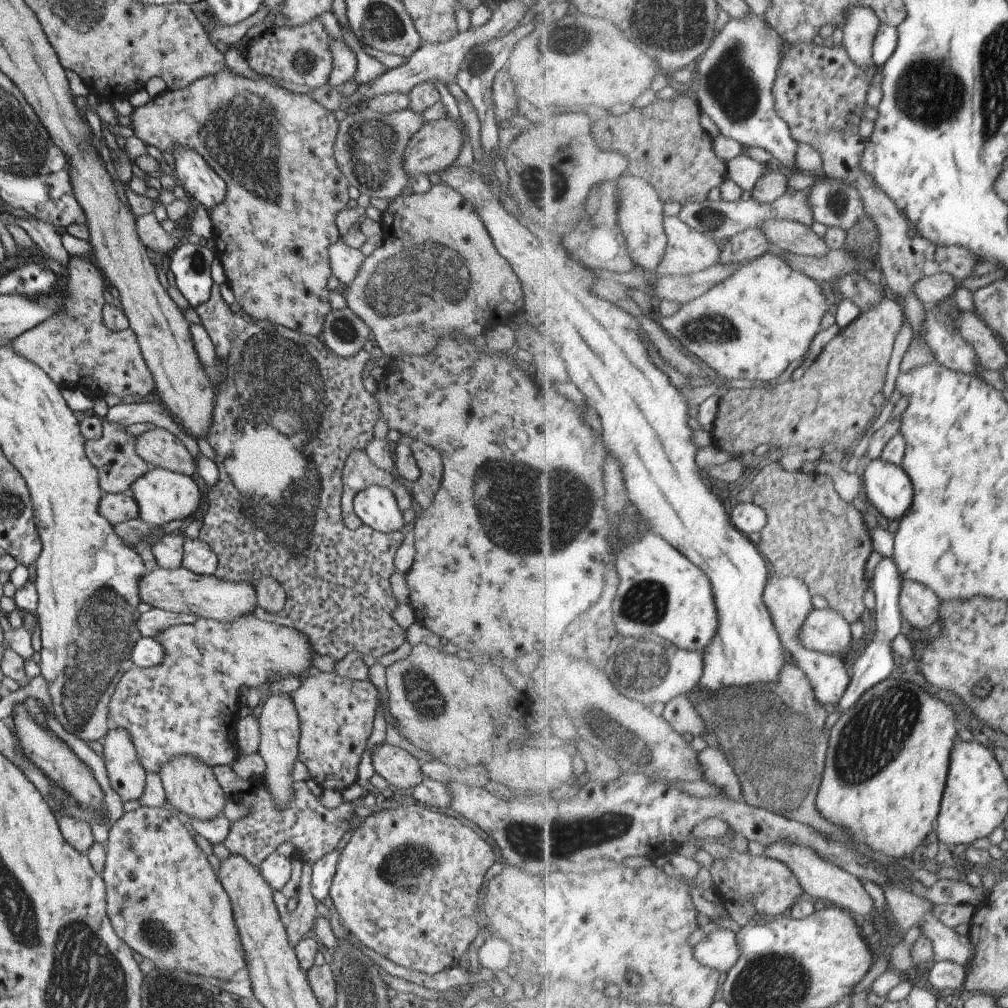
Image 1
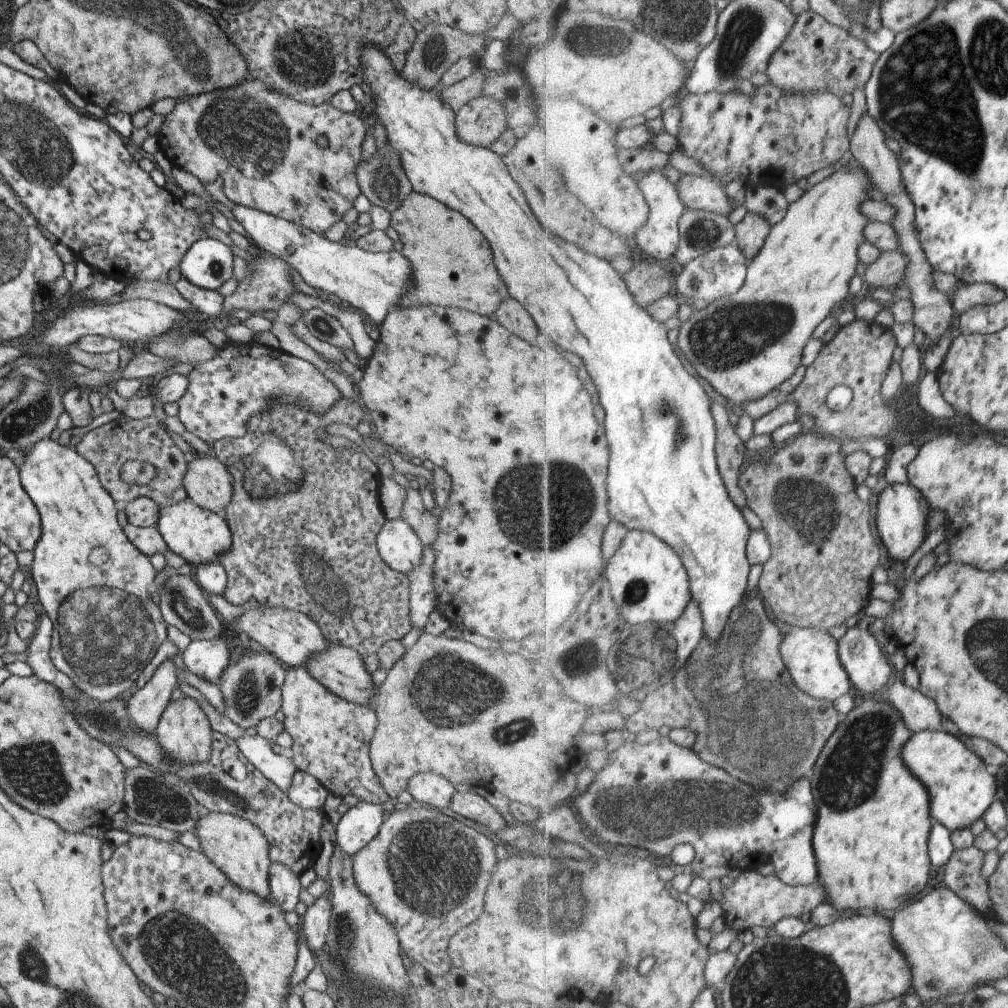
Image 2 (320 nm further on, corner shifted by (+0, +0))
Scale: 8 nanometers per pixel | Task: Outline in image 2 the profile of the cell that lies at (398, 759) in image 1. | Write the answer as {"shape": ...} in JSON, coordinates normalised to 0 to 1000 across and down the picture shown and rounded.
{"shape":[[[416,767],[405,774],[404,786],[409,790],[410,796],[426,798],[430,802],[441,802],[451,786],[449,779],[441,772],[430,767]]]}

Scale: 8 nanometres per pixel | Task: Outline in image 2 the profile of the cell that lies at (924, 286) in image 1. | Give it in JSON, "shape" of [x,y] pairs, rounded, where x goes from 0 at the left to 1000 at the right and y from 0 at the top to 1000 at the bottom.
{"shape":[[[985,281],[951,282],[945,294],[945,305],[952,312],[969,303],[986,303],[998,297],[998,288]]]}

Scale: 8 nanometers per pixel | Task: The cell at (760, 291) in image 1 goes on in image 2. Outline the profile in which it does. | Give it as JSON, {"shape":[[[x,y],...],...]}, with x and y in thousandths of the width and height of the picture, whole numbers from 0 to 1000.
{"shape":[[[842,159],[841,163],[830,168],[826,173],[816,178],[813,182],[802,186],[802,188],[788,201],[783,203],[777,218],[770,222],[755,250],[742,263],[742,273],[736,287],[729,292],[702,302],[694,309],[688,309],[688,313],[674,325],[673,344],[680,349],[680,353],[685,357],[685,361],[688,364],[699,377],[703,379],[706,385],[715,393],[718,393],[728,401],[738,402],[742,399],[752,398],[764,389],[771,387],[775,381],[783,377],[789,371],[791,365],[795,361],[795,353],[797,353],[797,345],[801,343],[801,339],[805,337],[809,325],[826,310],[826,306],[830,302],[834,302],[840,294],[842,294],[842,280],[844,276],[850,272],[850,264],[853,258],[853,246],[860,240],[857,228],[864,220],[862,215],[855,209],[855,204],[862,198],[867,197],[864,194],[863,188],[869,188],[867,183],[863,180],[859,169],[854,166],[850,160]]]}

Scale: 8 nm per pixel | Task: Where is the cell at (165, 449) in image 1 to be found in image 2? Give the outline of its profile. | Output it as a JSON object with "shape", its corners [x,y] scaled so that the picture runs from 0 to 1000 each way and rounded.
{"shape":[[[192,450],[182,475],[186,495],[192,501],[220,510],[230,495],[230,472],[214,453]]]}

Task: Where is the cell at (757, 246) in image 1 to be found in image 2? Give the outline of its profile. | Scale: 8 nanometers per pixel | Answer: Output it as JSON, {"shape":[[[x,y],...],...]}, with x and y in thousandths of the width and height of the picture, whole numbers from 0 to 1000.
{"shape":[[[731,240],[705,247],[678,264],[671,276],[671,288],[680,295],[681,299],[702,298],[704,302],[736,287],[742,273],[742,263],[743,258],[732,245]]]}

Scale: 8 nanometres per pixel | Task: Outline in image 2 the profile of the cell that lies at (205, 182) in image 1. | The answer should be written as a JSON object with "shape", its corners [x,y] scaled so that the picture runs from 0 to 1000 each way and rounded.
{"shape":[[[233,203],[228,209],[247,232],[246,238],[255,248],[283,259],[297,271],[304,282],[331,292],[336,298],[348,302],[372,320],[374,325],[386,308],[392,306],[395,298],[403,292],[403,287],[407,286],[407,260],[398,250],[388,248],[383,251],[367,251],[359,249],[352,241],[329,241],[302,224],[247,205]]]}

